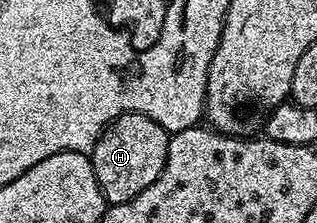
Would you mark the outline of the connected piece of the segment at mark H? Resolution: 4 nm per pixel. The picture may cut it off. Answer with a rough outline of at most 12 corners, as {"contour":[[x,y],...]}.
{"contour":[[140,114],[116,118],[89,151],[116,206],[161,176],[168,132]]}

